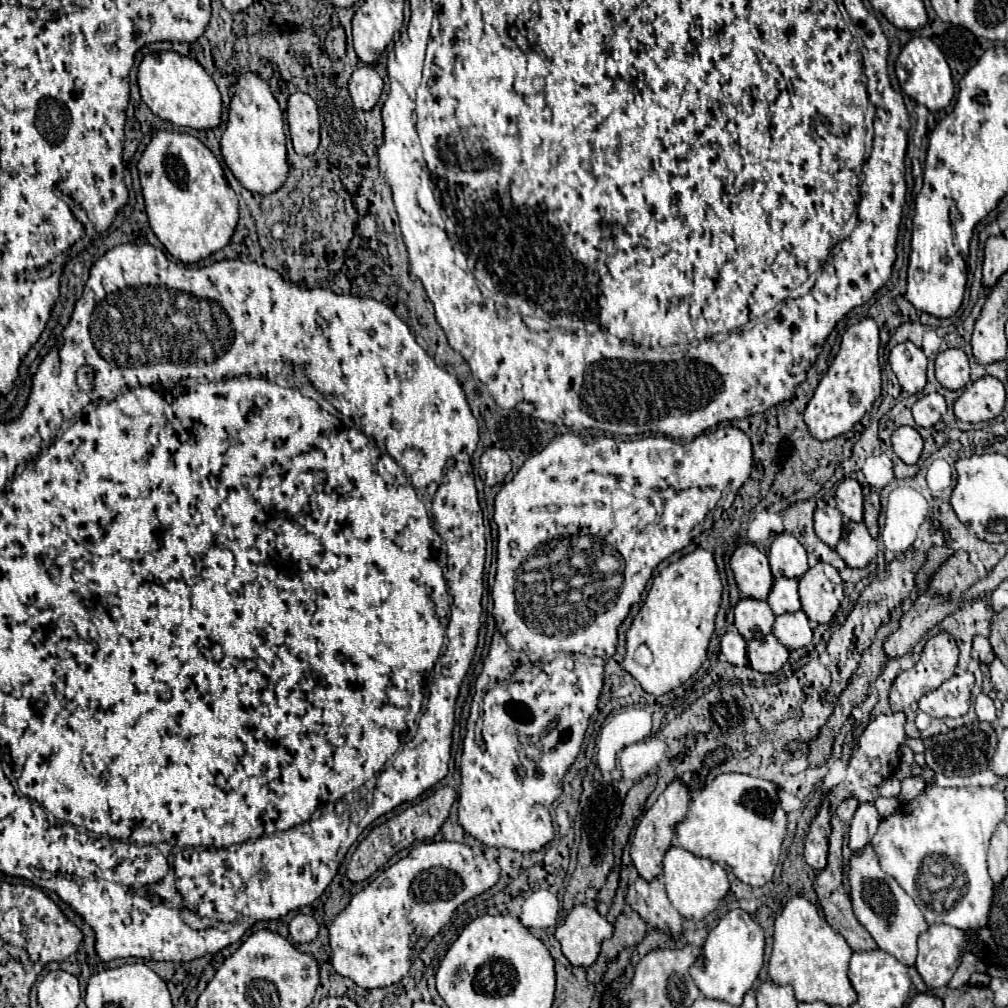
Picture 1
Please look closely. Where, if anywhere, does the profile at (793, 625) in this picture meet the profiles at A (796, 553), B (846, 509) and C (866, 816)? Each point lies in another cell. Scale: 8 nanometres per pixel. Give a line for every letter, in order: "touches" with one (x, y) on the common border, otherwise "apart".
A: apart
B: apart
C: apart

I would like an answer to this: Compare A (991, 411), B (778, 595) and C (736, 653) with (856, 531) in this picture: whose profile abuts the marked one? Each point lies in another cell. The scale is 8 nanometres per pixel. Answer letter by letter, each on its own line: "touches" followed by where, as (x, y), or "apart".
A: apart
B: apart
C: apart

